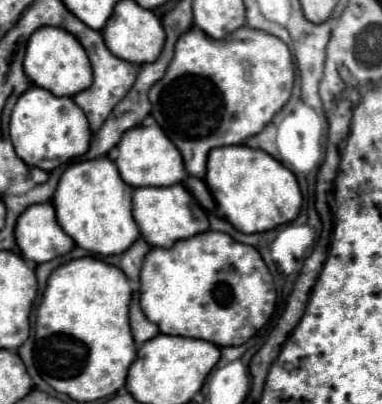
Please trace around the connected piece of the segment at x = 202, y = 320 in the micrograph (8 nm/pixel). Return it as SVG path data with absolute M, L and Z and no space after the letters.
M205 231L191 239L177 241L167 249L153 247L143 259L139 293L139 303L145 317L153 321L161 333L203 339L219 347L243 345L249 341L269 321L277 301L273 277L259 251L251 245L235 241L231 235L221 231Z

